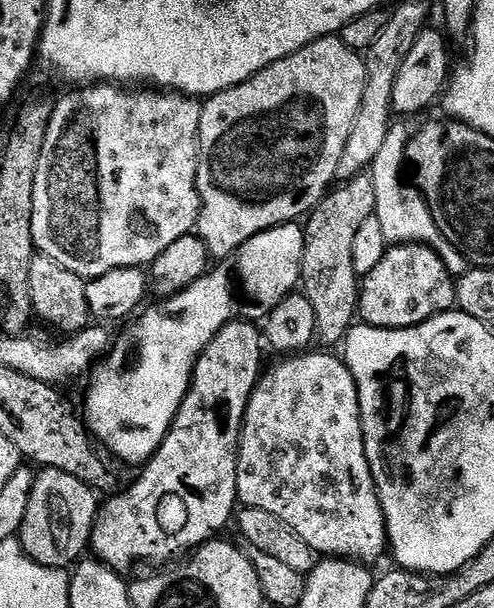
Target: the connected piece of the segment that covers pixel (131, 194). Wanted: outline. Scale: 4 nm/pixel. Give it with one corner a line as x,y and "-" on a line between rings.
85,84
72,90
75,91
59,99
53,106
53,115
39,156
39,168
35,168
35,204
31,212
31,232
36,253
55,260
55,264
63,264
67,272
75,272
86,280
115,272
117,268
148,267
160,254
167,252
167,248
171,248
179,236
190,233
201,215
197,169
201,155
199,124
202,103
196,97
180,92
158,92
153,88
129,89
117,84

